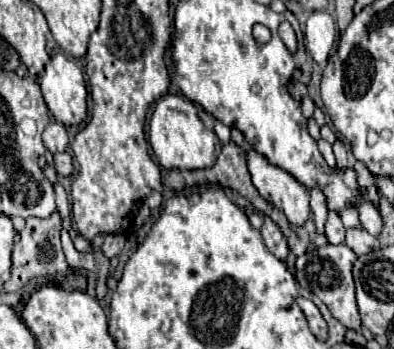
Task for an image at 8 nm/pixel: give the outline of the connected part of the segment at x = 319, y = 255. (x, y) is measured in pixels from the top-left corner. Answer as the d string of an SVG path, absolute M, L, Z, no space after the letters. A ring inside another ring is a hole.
M339 243L339 245L327 245L327 247L321 247L321 249L315 249L309 257L309 269L307 271L307 255L299 257L295 267L297 267L297 281L301 283L301 287L313 291L331 311L331 315L335 319L339 319L347 329L355 329L359 331L361 329L361 319L359 319L359 311L357 311L357 303L355 303L355 285L353 285L353 279L351 279L351 263L355 261L355 253L345 245L345 243Z

